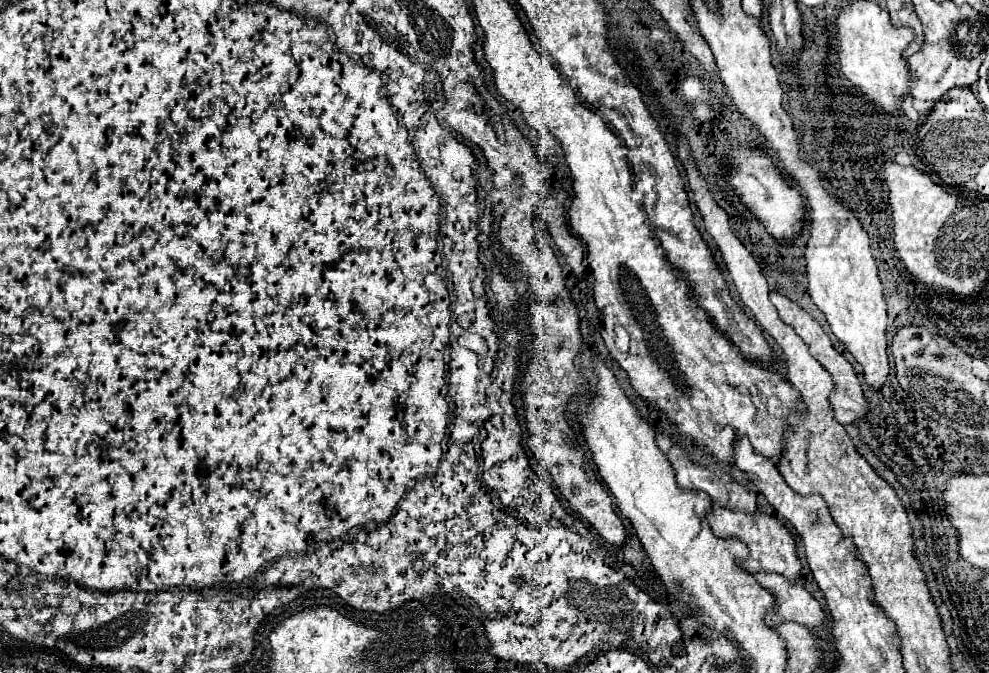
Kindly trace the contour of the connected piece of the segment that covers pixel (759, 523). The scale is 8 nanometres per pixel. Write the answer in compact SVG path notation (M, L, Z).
M714 506L708 520L710 520L710 526L712 526L716 536L720 536L720 538L738 538L750 548L750 558L744 562L744 566L752 574L756 574L760 570L768 570L768 572L782 574L790 582L800 582L802 562L800 562L800 556L798 556L796 540L794 540L792 532L776 516L768 516L768 514L762 514L762 512L756 512L754 516L748 516L744 512L734 512L734 510Z

